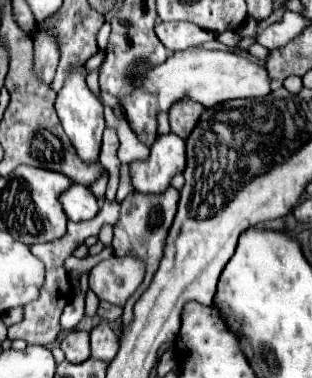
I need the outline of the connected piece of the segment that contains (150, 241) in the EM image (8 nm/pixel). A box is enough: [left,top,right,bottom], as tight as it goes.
[112,188,178,328]

